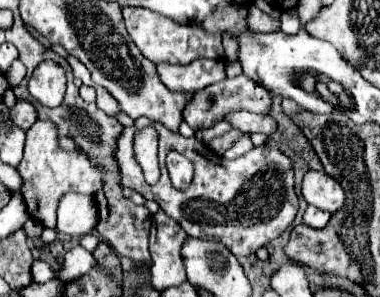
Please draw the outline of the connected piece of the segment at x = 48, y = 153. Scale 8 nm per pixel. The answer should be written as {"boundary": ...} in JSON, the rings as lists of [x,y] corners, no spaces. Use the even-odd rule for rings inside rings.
{"boundary":[[[35,121],[27,133],[25,133],[25,153],[21,163],[17,165],[17,171],[23,179],[21,195],[25,199],[27,211],[33,221],[37,221],[43,227],[55,229],[55,213],[59,199],[73,191],[73,193],[85,193],[93,195],[101,187],[101,177],[95,167],[89,165],[87,155],[79,149],[67,153],[57,143],[57,131],[51,121]]]}

